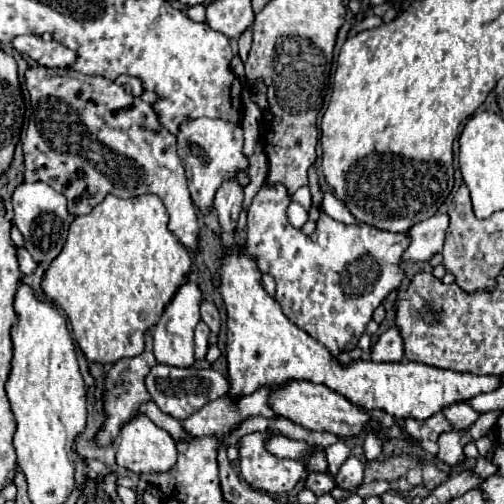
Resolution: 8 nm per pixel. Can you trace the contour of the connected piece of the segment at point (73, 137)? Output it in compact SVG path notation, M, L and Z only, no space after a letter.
M29 67L25 71L25 85L31 95L31 117L27 137L23 141L25 181L43 181L65 195L71 215L89 213L109 193L119 199L153 193L163 201L169 213L169 229L189 251L195 249L199 219L195 205L191 203L181 159L177 155L177 139L159 123L159 117L153 113L149 103L127 95L123 87L105 77L89 77L75 69Z

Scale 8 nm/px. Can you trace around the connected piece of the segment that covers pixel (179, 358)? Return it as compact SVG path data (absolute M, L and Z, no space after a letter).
M189 275L189 281L179 287L173 301L165 307L159 323L153 329L153 343L155 343L155 357L157 363L171 365L171 367L191 367L193 365L193 329L199 323L199 303L201 291L195 283L195 275Z

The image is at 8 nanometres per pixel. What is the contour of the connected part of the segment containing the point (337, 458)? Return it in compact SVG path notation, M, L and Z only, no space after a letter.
M341 439L341 441L337 441L335 445L331 445L331 447L327 447L325 449L325 453L327 453L327 471L331 473L331 475L337 475L337 471L339 471L339 467L347 461L347 457L351 455L351 449L345 445L345 441Z

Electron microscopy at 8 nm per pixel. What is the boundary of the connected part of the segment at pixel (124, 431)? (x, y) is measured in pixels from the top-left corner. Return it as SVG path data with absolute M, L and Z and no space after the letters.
M137 413L131 421L127 421L121 427L119 449L117 449L117 465L119 467L133 471L137 475L151 473L151 471L163 473L175 465L175 459L177 459L177 449L175 449L173 437L167 431L163 431L161 427L157 427L155 423L151 423L143 413Z

